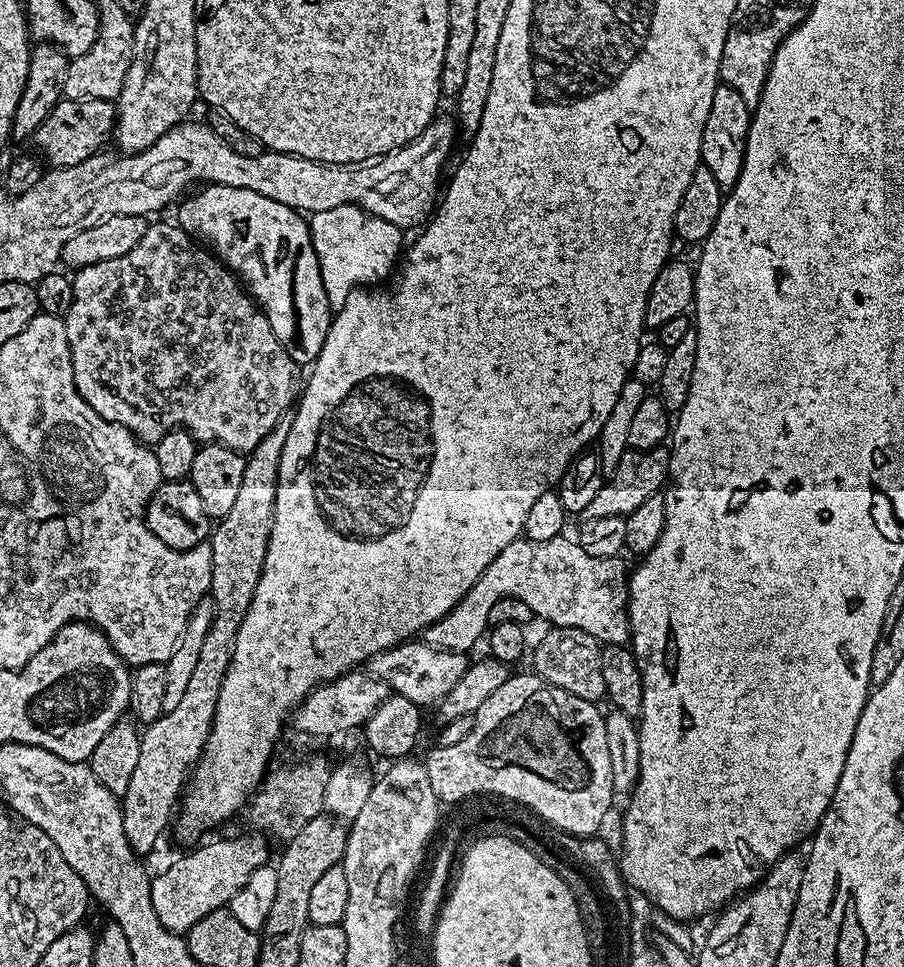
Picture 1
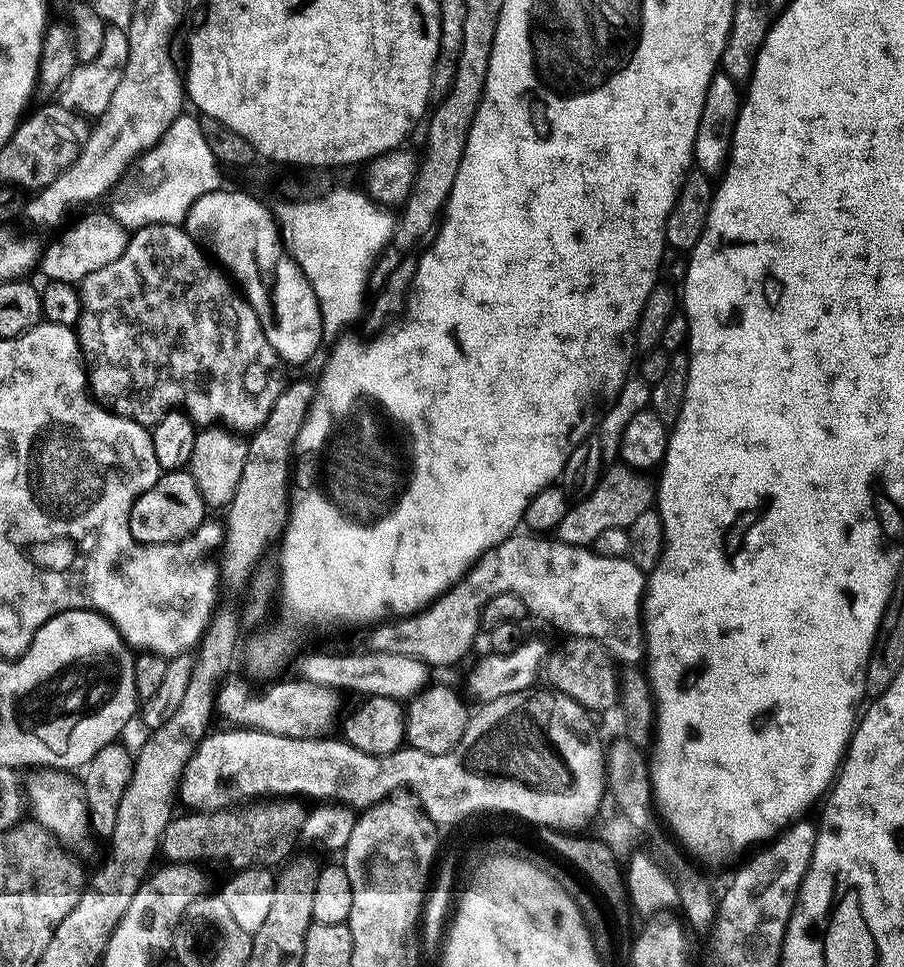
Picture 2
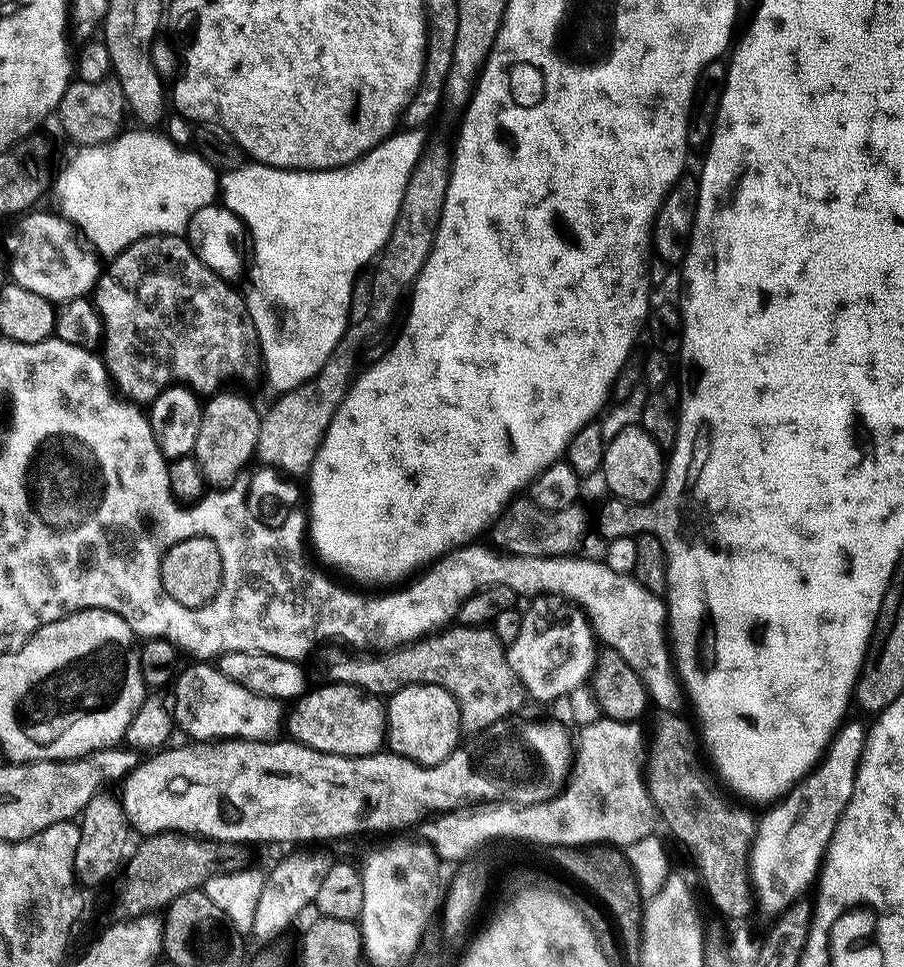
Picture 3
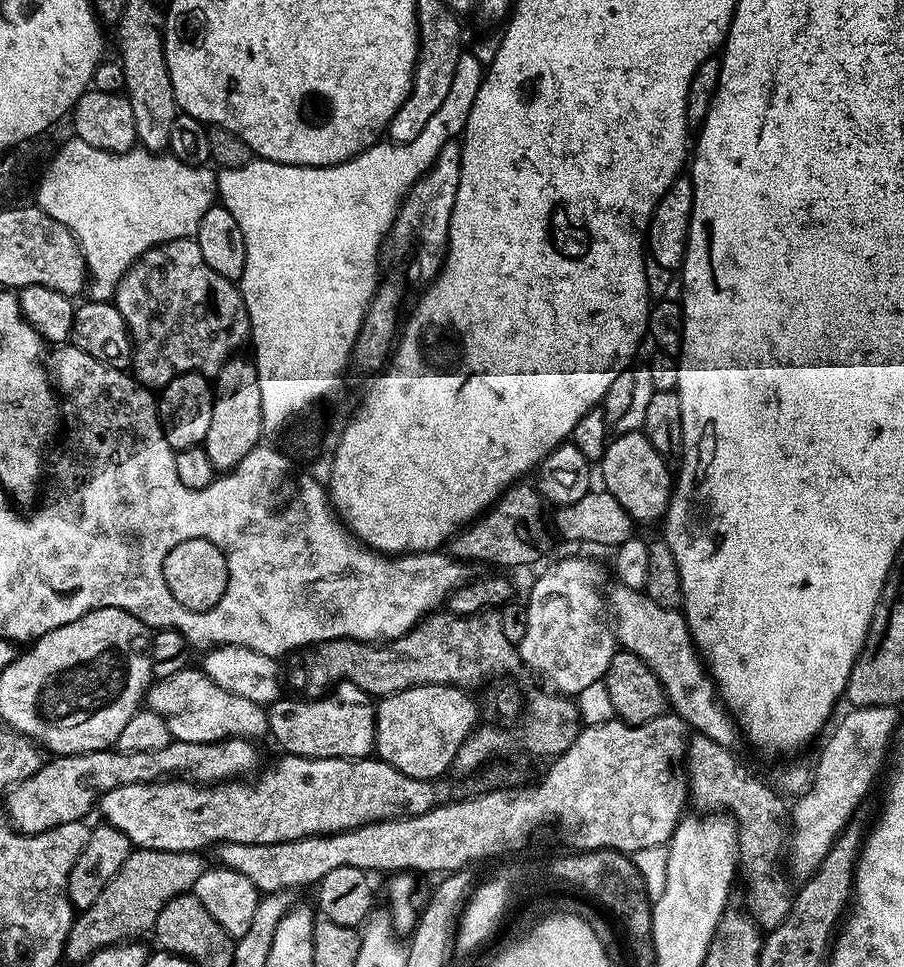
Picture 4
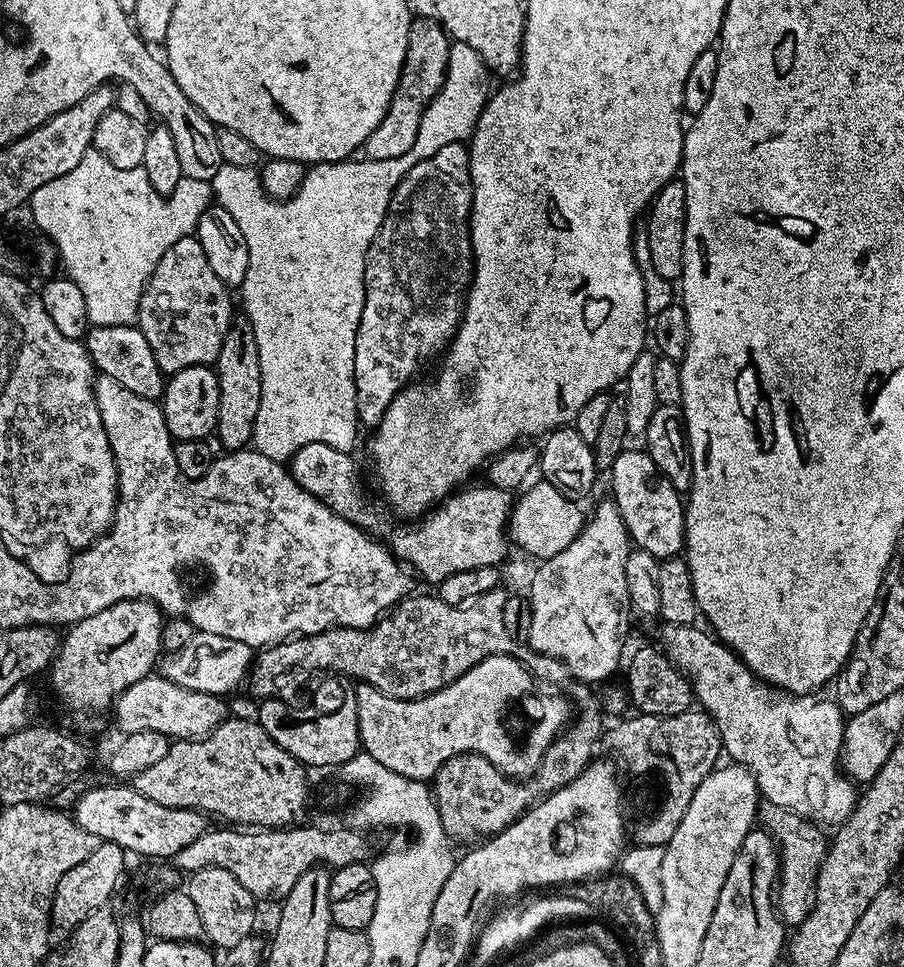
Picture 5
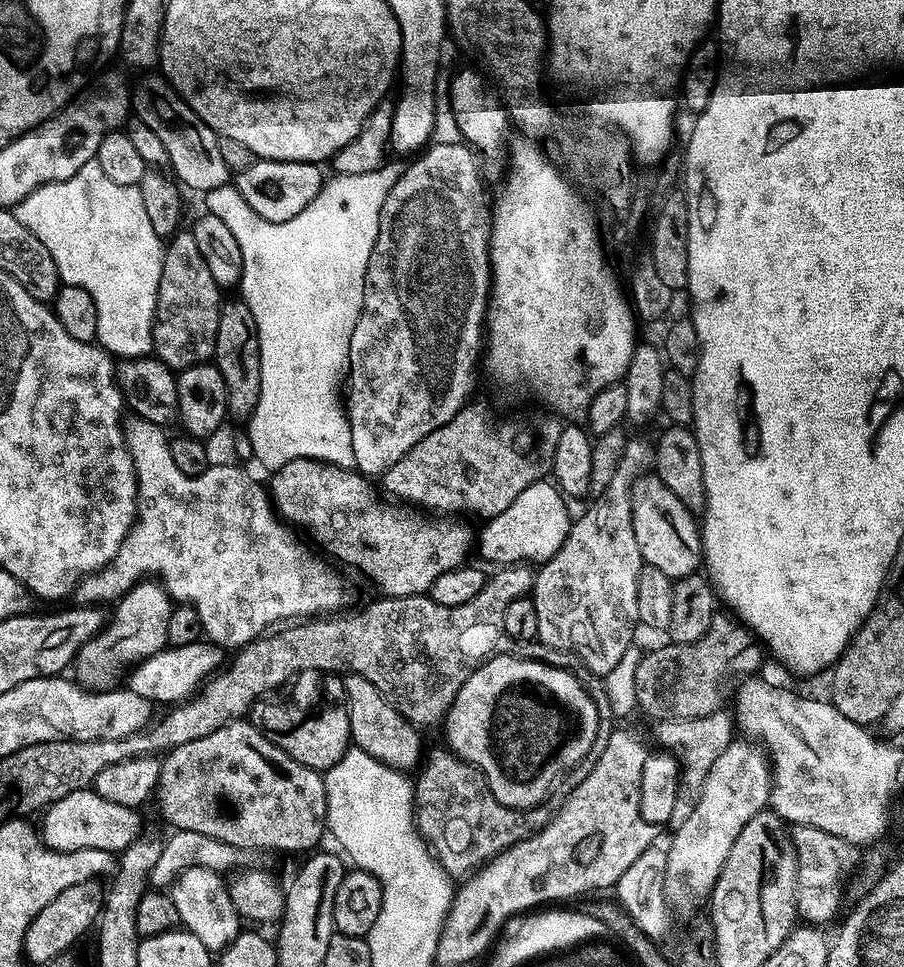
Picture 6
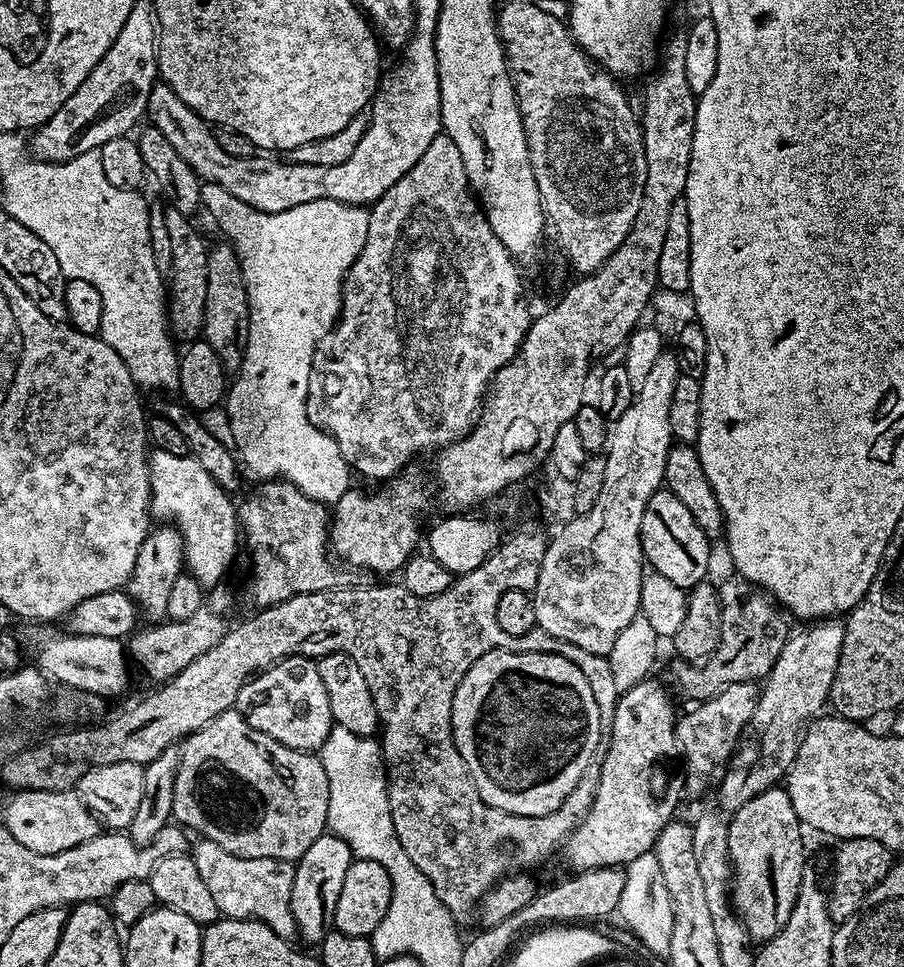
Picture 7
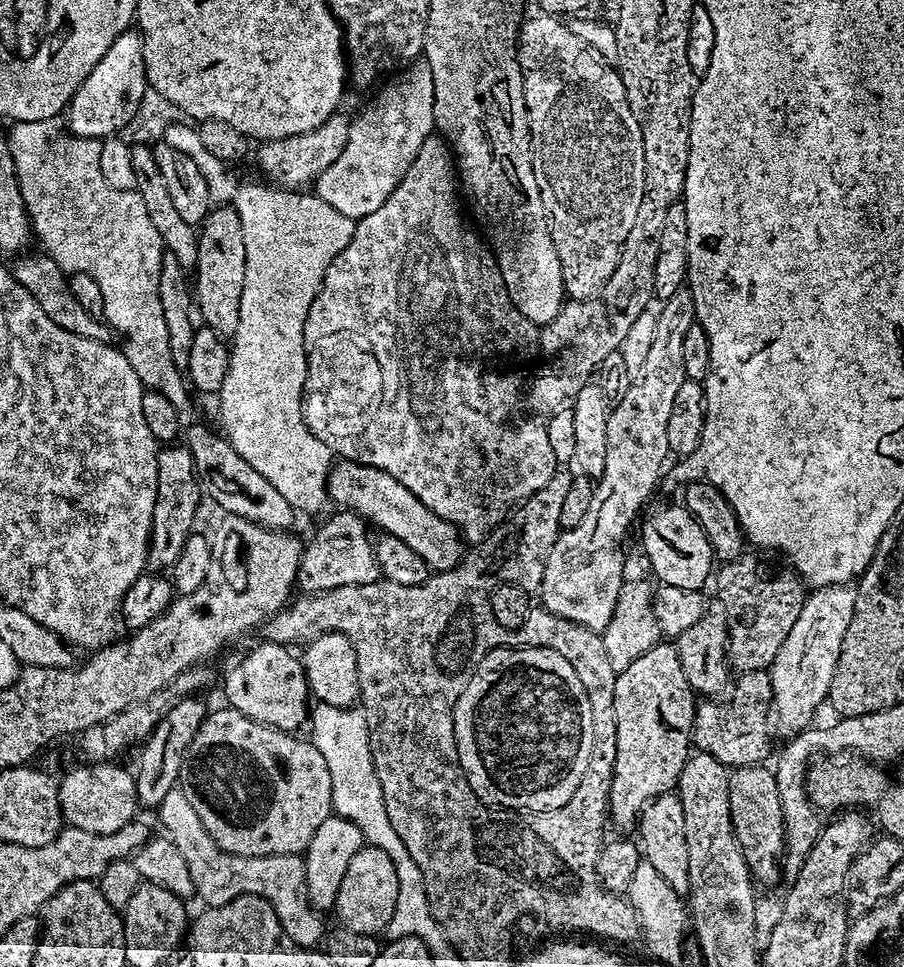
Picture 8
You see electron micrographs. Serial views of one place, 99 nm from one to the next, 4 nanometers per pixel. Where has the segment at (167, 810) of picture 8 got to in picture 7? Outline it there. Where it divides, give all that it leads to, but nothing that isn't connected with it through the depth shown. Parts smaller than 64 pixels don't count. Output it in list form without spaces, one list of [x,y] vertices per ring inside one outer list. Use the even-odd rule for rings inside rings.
[[[200,838],[191,845],[190,855],[202,882],[210,889],[214,897],[214,906],[218,906],[221,917],[230,920],[260,920],[278,938],[289,942],[297,939],[294,922],[294,910],[290,906],[290,894],[294,886],[296,873],[293,861],[274,858],[238,858],[222,850],[214,842]]]

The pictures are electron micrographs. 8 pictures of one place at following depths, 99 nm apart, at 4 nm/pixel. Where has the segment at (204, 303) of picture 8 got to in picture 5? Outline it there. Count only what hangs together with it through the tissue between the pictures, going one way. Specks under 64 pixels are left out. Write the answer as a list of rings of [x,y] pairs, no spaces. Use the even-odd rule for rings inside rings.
[[[233,319],[214,367],[218,378],[218,418],[215,439],[220,439],[224,450],[247,449],[252,444],[252,431],[254,422],[258,418],[258,406],[262,398],[262,366],[258,358],[258,342],[254,338],[254,330],[249,320]]]

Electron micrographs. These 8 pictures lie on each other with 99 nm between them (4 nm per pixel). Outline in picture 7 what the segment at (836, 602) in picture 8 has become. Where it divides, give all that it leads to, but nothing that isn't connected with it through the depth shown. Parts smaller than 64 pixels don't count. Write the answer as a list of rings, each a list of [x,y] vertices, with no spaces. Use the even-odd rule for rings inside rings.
[[[825,618],[801,628],[804,629],[797,636],[796,633],[789,635],[784,643],[778,662],[774,662],[771,674],[759,689],[756,707],[751,709],[736,751],[723,769],[720,804],[727,810],[740,808],[742,802],[748,802],[754,794],[777,787],[787,777],[806,725],[821,715],[823,704],[829,703],[844,625],[839,619]]]

